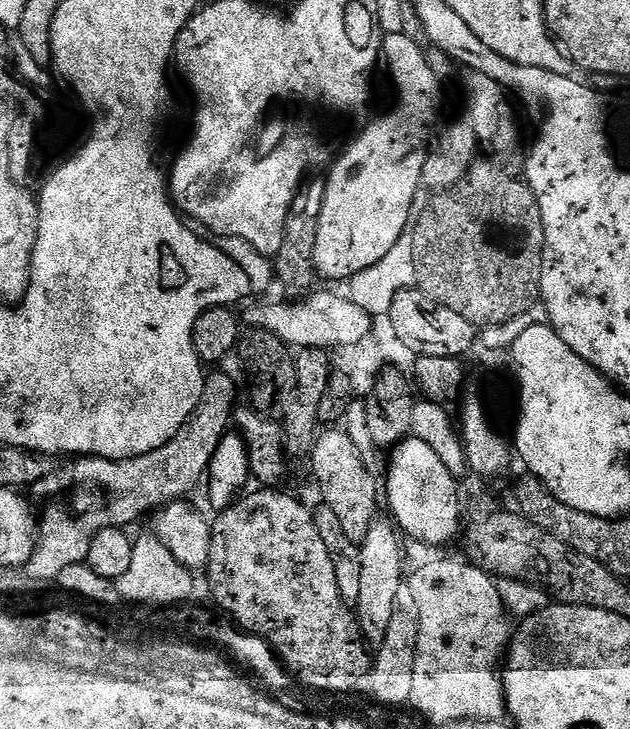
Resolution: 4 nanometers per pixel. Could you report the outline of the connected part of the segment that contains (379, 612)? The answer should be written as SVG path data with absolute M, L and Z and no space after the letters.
M380 518L360 544L362 587L354 611L356 619L360 621L360 630L364 633L365 641L372 646L383 644L390 630L390 618L394 618L394 602L402 587L403 580L400 579L404 576L404 552L400 549L399 539L401 537L398 535L397 525L391 519Z

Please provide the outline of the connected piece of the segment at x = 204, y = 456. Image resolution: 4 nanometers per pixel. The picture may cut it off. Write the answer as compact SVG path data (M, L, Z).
M213 372L213 376L212 373L205 375L204 393L194 414L184 423L182 430L178 430L178 434L174 434L174 438L166 442L166 446L158 446L158 450L150 450L150 454L142 454L129 460L107 460L101 456L69 459L65 468L64 465L57 467L55 472L37 482L35 495L48 496L51 492L60 492L63 488L70 487L71 484L97 484L100 488L109 488L112 491L112 501L101 508L93 507L88 510L88 520L84 520L84 524L76 524L76 532L80 532L80 528L88 528L88 532L96 535L99 534L96 524L104 524L108 516L116 516L116 520L129 520L135 525L148 511L151 513L165 504L175 504L188 498L199 484L201 487L210 458L214 458L218 442L222 442L229 431L234 420L234 409L237 407L238 386L225 372Z

